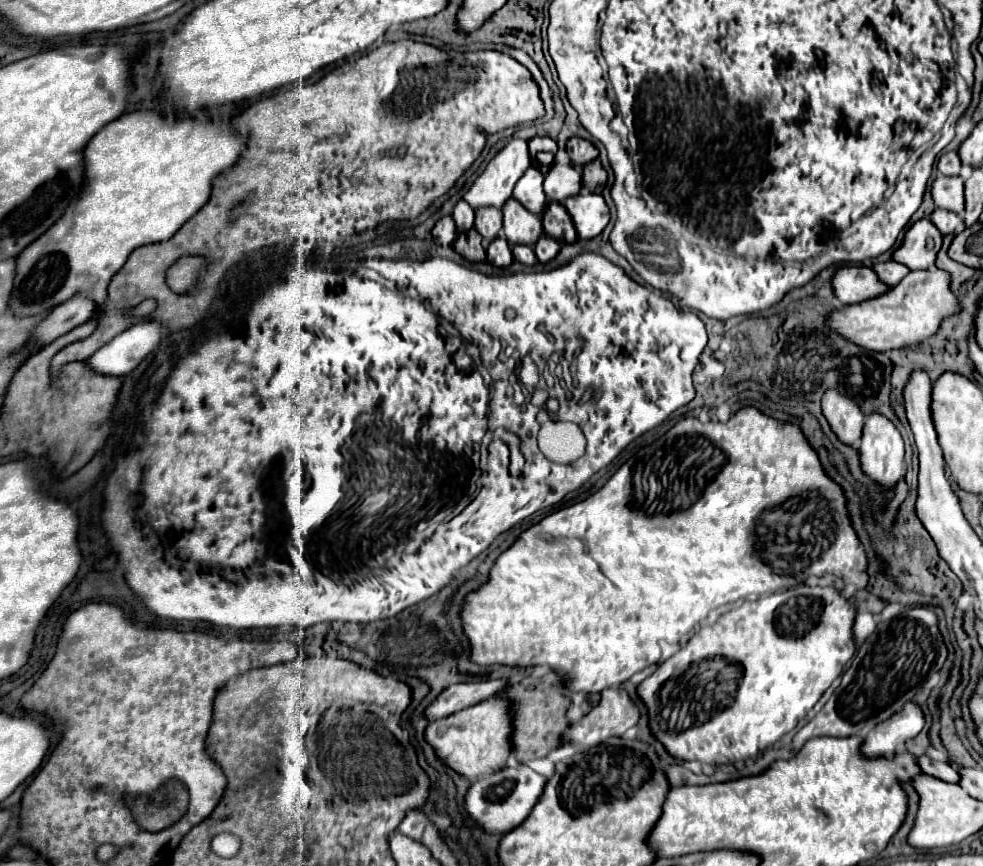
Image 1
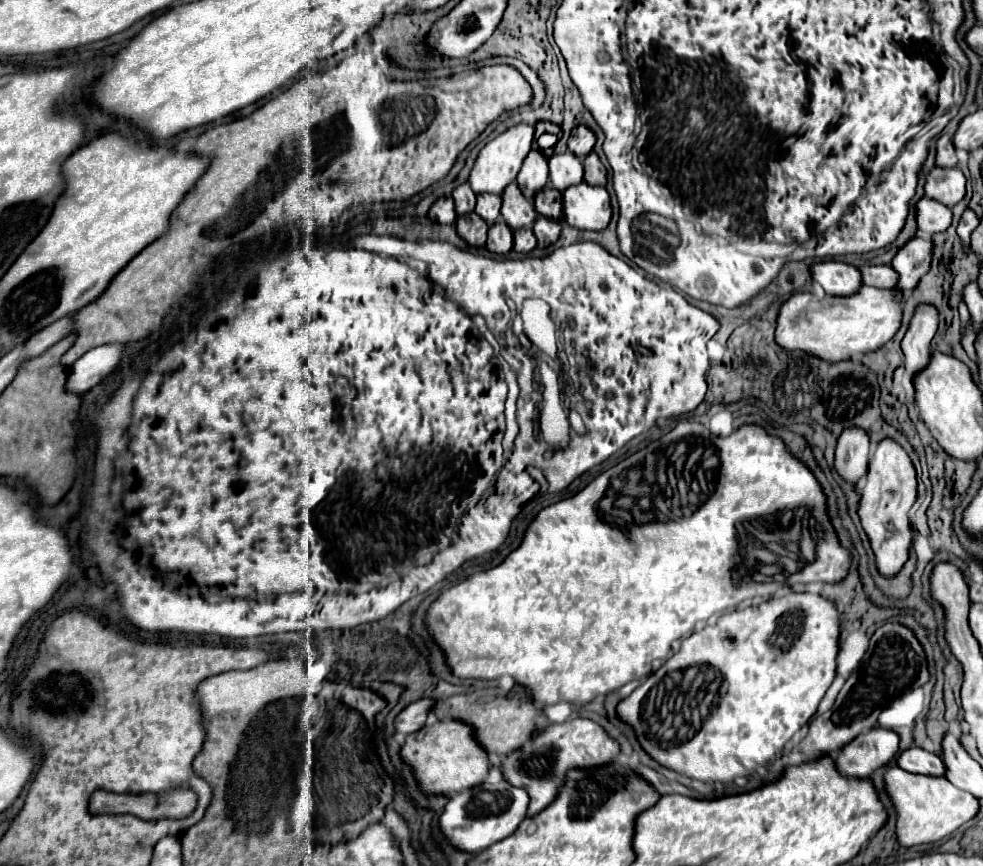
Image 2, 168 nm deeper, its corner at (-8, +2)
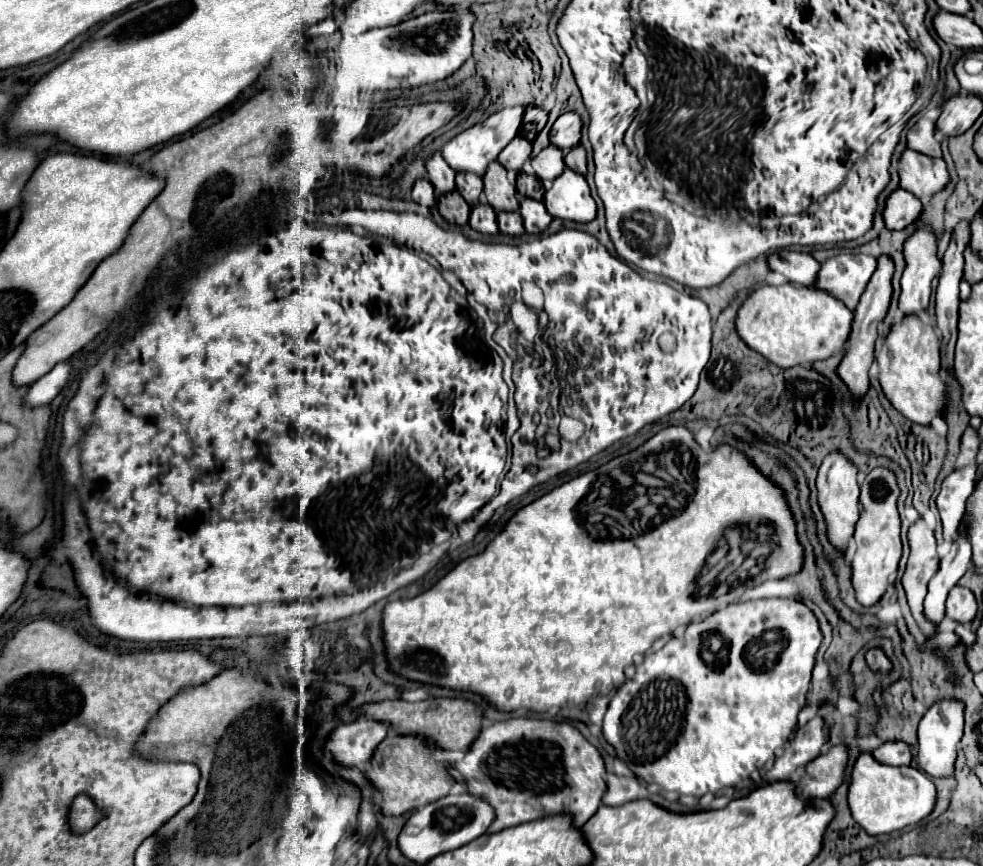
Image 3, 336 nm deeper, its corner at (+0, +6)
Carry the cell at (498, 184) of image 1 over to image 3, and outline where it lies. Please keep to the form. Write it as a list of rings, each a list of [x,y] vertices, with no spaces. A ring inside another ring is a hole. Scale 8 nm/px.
[[[510,106],[504,110],[498,110],[494,114],[490,114],[484,122],[456,134],[454,138],[450,138],[444,148],[442,148],[442,156],[444,160],[454,168],[454,170],[468,170],[474,172],[478,176],[484,176],[486,166],[490,162],[494,162],[498,158],[498,154],[504,150],[504,146],[520,132],[522,126],[522,116],[524,116],[524,108],[522,106]]]

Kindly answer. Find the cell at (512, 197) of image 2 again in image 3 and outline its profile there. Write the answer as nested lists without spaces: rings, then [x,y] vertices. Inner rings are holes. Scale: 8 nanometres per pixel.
[[[492,162],[486,170],[486,174],[482,176],[484,180],[484,196],[488,200],[488,204],[502,212],[514,212],[518,210],[518,198],[516,198],[516,188],[514,184],[508,182],[506,178],[506,168],[500,162]]]

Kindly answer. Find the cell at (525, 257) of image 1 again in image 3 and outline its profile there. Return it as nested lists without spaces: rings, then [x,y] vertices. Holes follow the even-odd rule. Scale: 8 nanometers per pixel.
[[[500,212],[498,214],[498,228],[500,228],[500,232],[510,234],[510,236],[524,234],[522,218],[520,218],[518,212]]]

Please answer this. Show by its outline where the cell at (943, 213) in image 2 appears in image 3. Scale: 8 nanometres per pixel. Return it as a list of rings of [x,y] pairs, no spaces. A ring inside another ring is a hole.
[[[896,188],[888,198],[886,198],[886,204],[884,204],[884,210],[882,210],[882,218],[884,218],[884,226],[888,230],[904,230],[908,224],[912,224],[922,212],[922,202],[902,190],[902,188]]]

